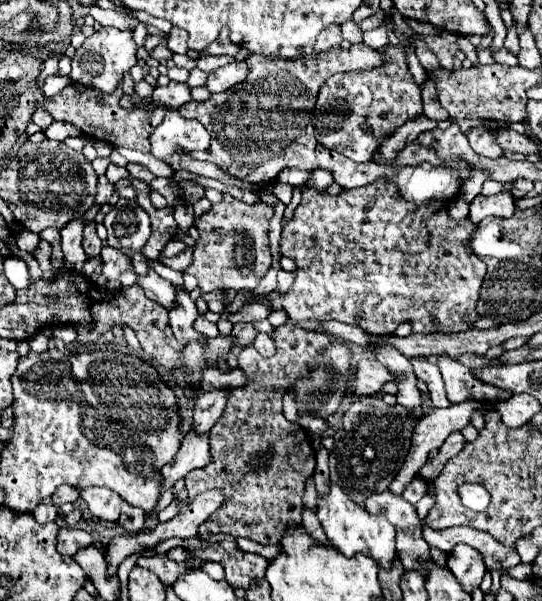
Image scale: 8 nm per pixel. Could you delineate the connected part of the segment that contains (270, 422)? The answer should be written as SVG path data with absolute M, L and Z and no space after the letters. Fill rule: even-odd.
M245 348L239 354L239 366L247 372L249 382L245 388L233 388L229 392L229 408L221 414L221 418L211 428L211 464L205 468L189 472L185 478L185 486L189 492L189 500L197 496L197 492L205 492L209 488L223 488L229 500L225 502L225 508L221 512L215 512L205 524L201 524L199 534L209 536L209 532L229 532L235 538L249 538L253 542L259 542L263 546L275 546L281 538L281 532L287 528L287 524L299 524L301 522L301 510L303 502L301 496L305 492L305 480L315 470L315 450L309 442L309 434L299 426L289 422L283 412L283 394L291 382L287 378L277 378L269 372L269 362L263 356L253 356L249 348ZM261 448L273 448L273 460L269 462L269 468L261 472L261 476L253 476L253 472L245 472L245 460L253 456L253 452L261 452Z

